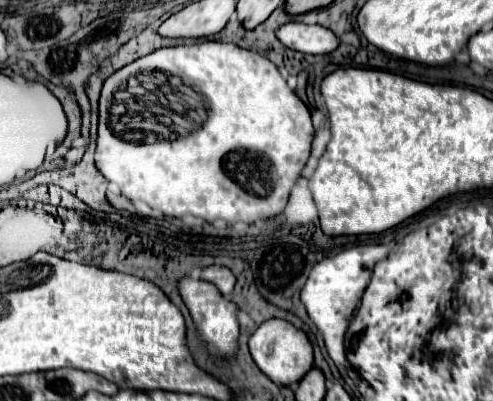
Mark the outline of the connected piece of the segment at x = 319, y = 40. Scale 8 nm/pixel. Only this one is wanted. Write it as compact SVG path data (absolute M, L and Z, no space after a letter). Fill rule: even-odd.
M288 21L278 27L276 37L284 47L310 55L332 53L338 47L338 39L334 37L334 33L322 25L302 25L296 21Z

